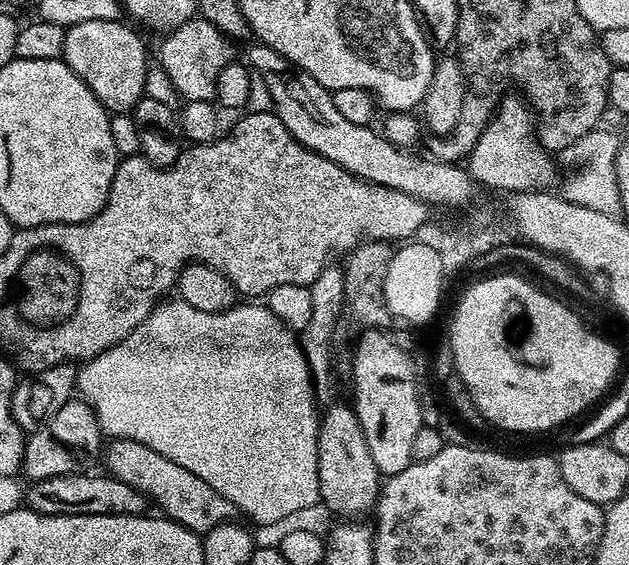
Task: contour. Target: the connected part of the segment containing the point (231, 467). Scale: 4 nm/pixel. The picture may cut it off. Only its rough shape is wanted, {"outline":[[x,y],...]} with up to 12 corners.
{"outline":[[163,301],[76,383],[254,522],[319,505],[316,387],[264,304]]}

